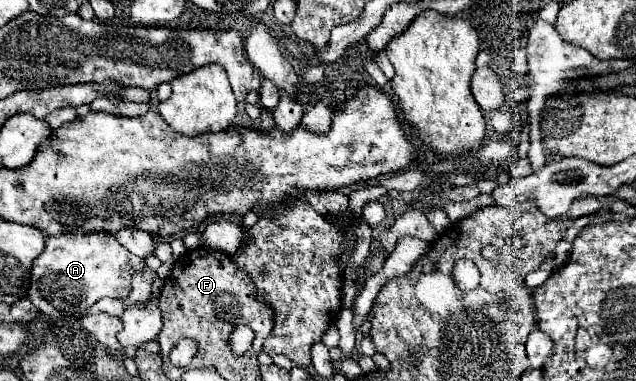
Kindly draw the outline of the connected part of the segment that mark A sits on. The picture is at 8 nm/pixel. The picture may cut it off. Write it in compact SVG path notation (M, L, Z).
M58 234L46 240L46 250L34 260L30 302L46 316L80 314L100 298L126 298L132 290L132 276L148 266L130 254L112 234Z

